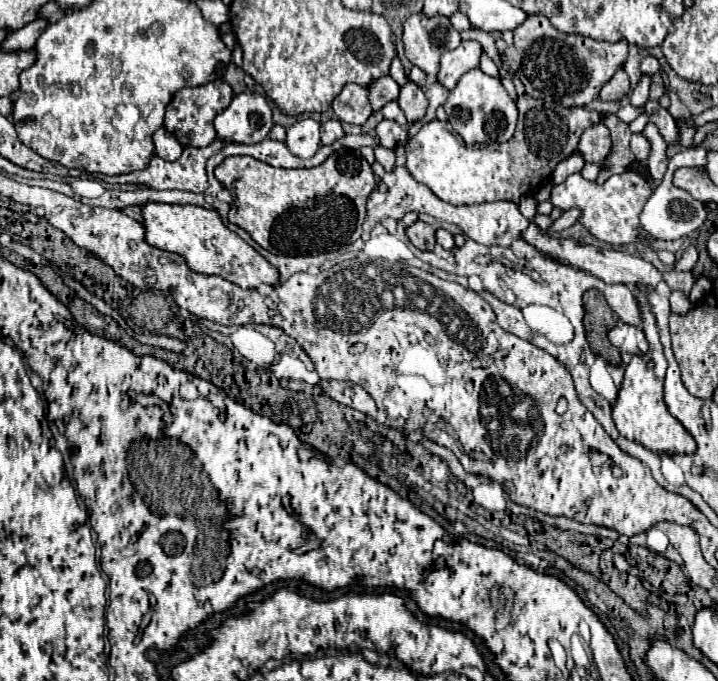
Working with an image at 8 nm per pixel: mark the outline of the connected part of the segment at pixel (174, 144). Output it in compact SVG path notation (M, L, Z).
M158 128L154 132L154 154L160 156L162 160L168 160L168 162L174 162L180 158L182 154L182 146L180 142L168 134L164 128Z

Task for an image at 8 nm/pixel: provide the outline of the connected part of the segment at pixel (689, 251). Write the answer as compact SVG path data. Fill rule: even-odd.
M688 246L688 248L682 252L680 260L676 262L676 268L678 268L678 270L692 270L692 268L696 266L696 262L698 262L698 250L696 250L694 246Z

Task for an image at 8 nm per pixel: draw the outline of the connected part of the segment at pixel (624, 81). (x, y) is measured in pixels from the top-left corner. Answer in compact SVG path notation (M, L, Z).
M620 68L620 70L612 76L612 80L600 90L600 96L598 96L598 98L602 98L602 100L622 100L622 98L628 94L628 90L630 90L628 74Z

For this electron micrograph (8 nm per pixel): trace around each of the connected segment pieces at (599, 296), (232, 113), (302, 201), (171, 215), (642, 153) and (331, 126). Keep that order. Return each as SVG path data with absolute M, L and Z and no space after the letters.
M588 290L584 294L584 308L584 328L592 352L610 364L620 364L620 352L608 340L608 330L618 324L618 314L608 306L604 294L598 290Z
M256 92L236 94L230 106L214 118L218 136L226 142L256 144L262 142L272 128L272 112L264 96Z
M336 150L320 166L310 170L284 170L250 156L226 158L216 170L216 180L232 194L228 220L246 230L254 242L272 254L324 254L360 238L366 216L366 200L374 190L374 172L358 150Z
M148 202L142 206L146 242L154 248L180 254L188 268L198 274L222 276L242 288L258 288L260 284L276 284L278 270L264 260L250 244L246 244L236 232L228 230L216 210L202 206L178 206Z
M632 134L630 148L632 148L634 156L636 156L640 162L646 162L646 160L648 160L648 154L650 154L650 142L644 138L644 134Z
M330 118L328 122L322 124L322 144L332 144L334 140L338 140L342 136L344 136L344 130L342 130L342 124L338 118Z

